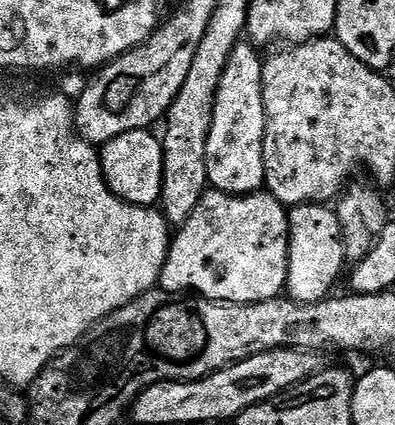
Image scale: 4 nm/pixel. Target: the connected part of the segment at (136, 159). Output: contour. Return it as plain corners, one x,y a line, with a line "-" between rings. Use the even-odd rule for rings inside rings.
151,130
122,133
122,137
114,137
112,141
99,148
100,169
106,185
123,203
129,203
135,207
155,208
160,202
162,173
164,172
164,144
159,134
152,134

